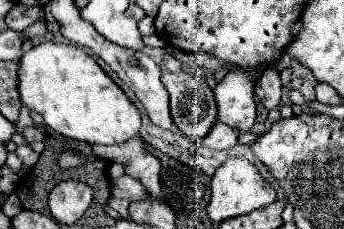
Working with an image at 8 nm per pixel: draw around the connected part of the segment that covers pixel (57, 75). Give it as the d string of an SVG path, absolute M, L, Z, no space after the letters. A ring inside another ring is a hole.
M40 43L32 47L18 67L18 89L24 105L44 117L56 133L90 145L126 143L140 133L140 113L124 91L100 69L92 55L74 45Z

